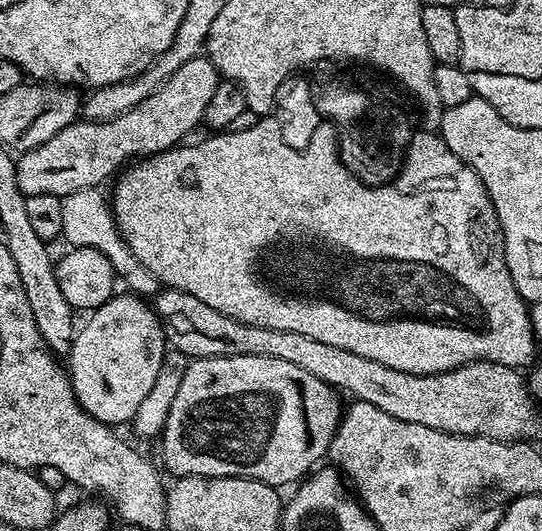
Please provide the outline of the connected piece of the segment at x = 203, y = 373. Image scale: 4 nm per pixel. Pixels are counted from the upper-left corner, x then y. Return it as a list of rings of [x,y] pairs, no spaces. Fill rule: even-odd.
[[[243,354],[242,356],[203,356],[190,359],[187,374],[183,374],[183,382],[179,382],[179,390],[175,394],[175,402],[171,402],[171,410],[167,414],[165,430],[159,437],[161,456],[165,459],[164,471],[170,472],[170,477],[179,476],[246,476],[264,484],[293,486],[298,483],[314,467],[320,456],[324,457],[337,433],[337,425],[341,423],[343,404],[337,401],[338,393],[333,385],[325,384],[319,378],[293,362],[283,362],[283,358],[271,358],[259,354]]]

